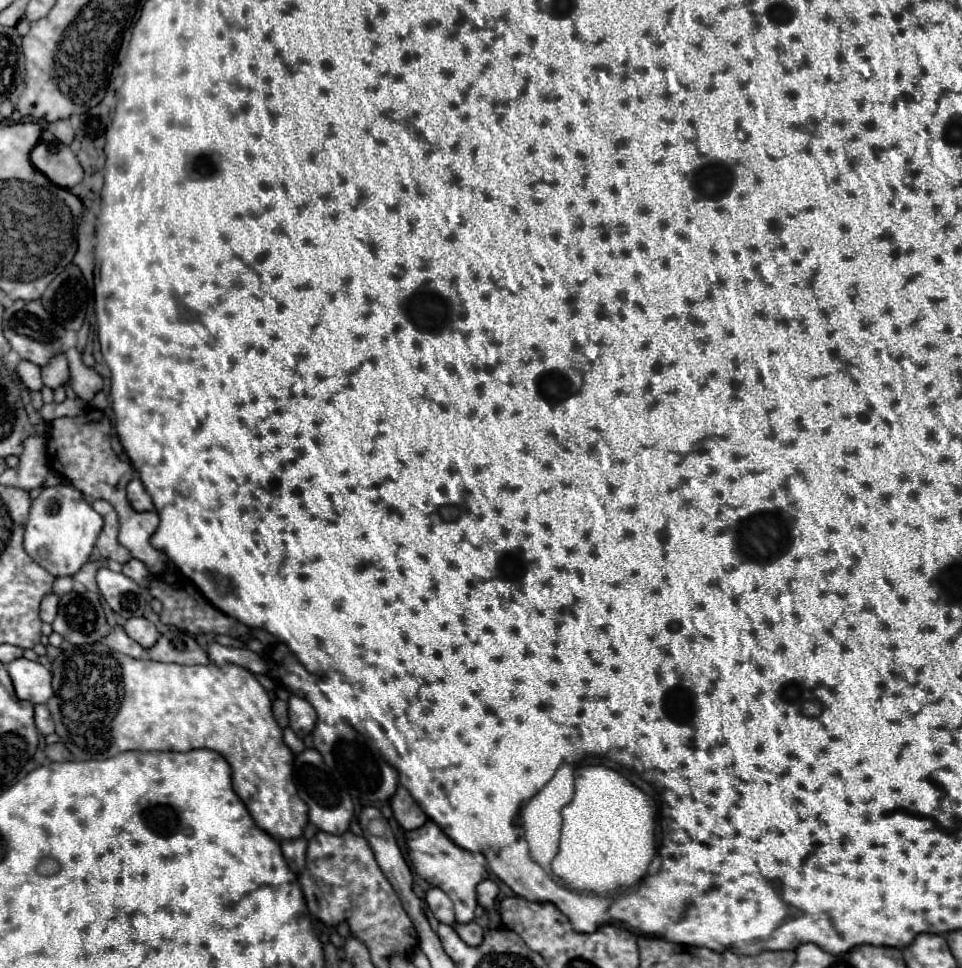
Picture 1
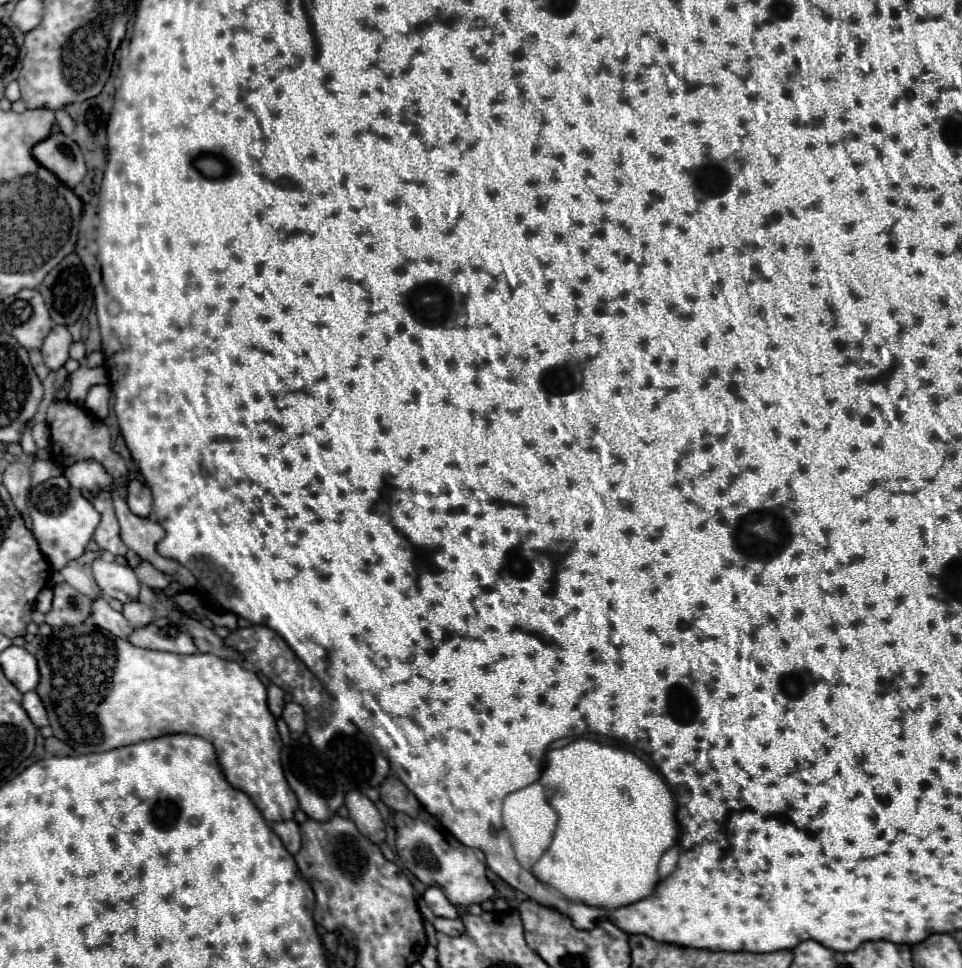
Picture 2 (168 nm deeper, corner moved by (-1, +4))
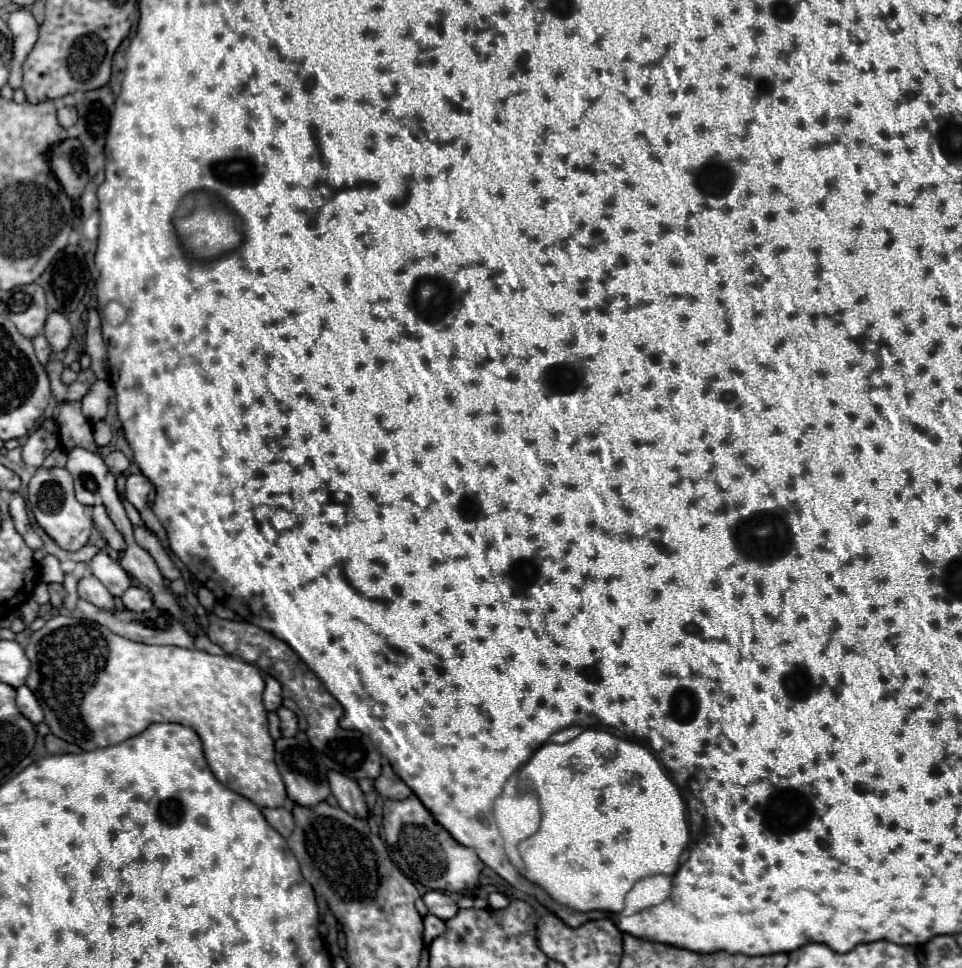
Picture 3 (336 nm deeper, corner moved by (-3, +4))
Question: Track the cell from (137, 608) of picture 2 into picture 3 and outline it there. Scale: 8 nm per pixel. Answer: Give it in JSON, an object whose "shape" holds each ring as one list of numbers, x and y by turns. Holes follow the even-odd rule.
{"shape":[[130,587,124,595,122,595,122,601,126,605,128,611,134,611,134,613,144,613,144,611,150,611,152,609,152,595,146,591,146,589,140,589,140,587]]}

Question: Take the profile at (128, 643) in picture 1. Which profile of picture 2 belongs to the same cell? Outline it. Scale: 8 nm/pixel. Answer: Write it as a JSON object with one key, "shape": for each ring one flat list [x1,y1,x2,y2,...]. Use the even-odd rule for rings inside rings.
{"shape":[[96,597,94,599,94,605,92,605,92,619,98,627,110,631,112,635,116,637,122,637,126,639,130,633,132,633,132,627,130,623,126,621,126,617,118,611,114,611,110,605,108,605,108,599,106,597]]}

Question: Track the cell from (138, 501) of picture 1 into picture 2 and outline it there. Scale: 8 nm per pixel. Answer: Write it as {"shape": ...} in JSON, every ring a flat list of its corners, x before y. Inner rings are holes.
{"shape":[[132,479,128,483,128,507,134,515,138,517,148,517,150,511,152,511,152,493,148,489,146,483,138,481,138,479]]}

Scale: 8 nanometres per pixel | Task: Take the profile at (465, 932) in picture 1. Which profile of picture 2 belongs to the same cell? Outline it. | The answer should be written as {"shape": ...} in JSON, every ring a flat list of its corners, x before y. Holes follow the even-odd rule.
{"shape":[[436,917,436,919,432,921,432,925,434,925,434,929,436,929,438,933,446,933,446,935,450,935,450,937,460,935,460,933,464,931,464,925,462,925,460,919,442,919,442,917]]}

